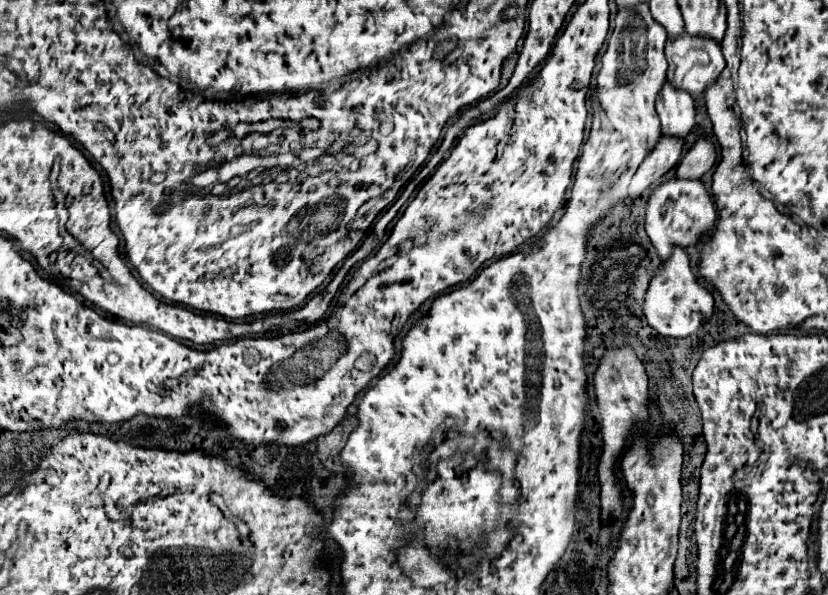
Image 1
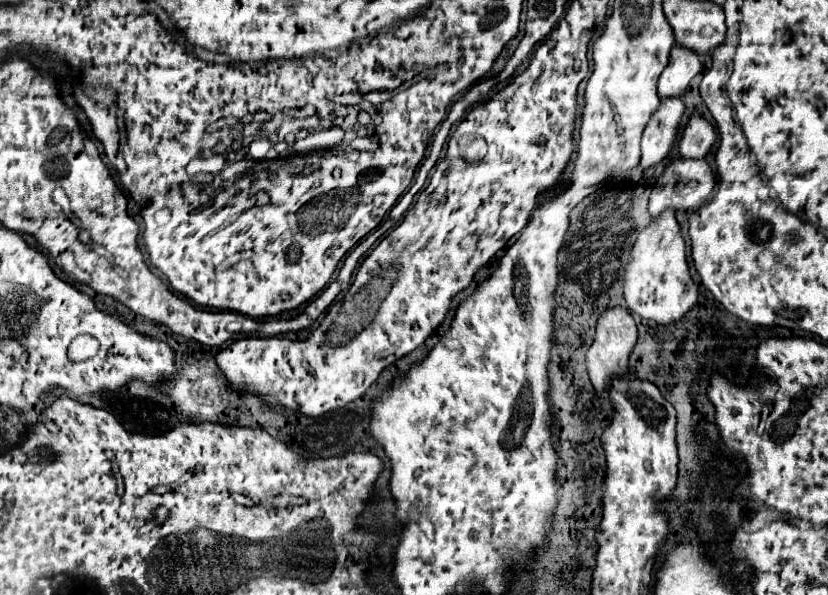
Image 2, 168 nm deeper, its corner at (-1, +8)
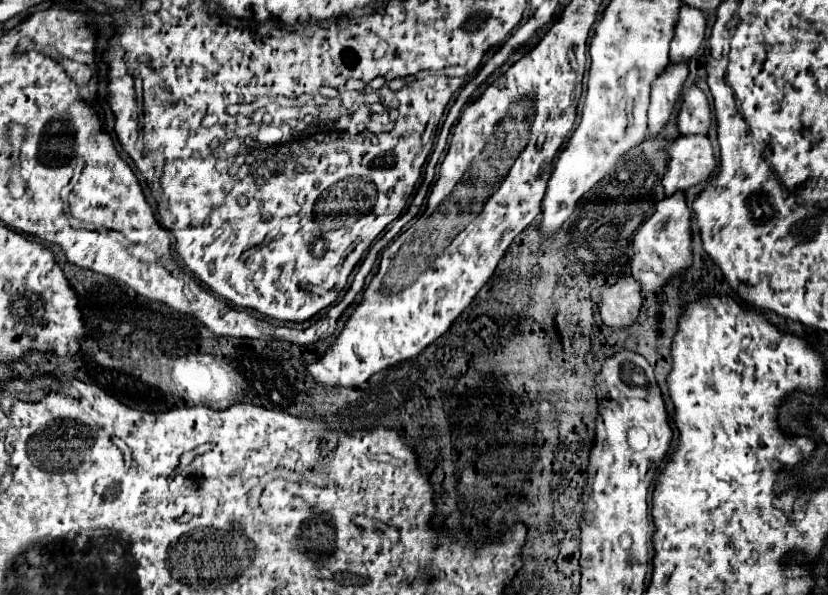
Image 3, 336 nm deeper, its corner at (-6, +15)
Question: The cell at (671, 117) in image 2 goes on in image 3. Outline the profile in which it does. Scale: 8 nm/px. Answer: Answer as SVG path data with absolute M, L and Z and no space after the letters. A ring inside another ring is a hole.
M666 65L666 69L654 79L652 99L648 109L648 127L650 133L660 133L666 125L678 97L682 91L682 83L688 77L688 65Z

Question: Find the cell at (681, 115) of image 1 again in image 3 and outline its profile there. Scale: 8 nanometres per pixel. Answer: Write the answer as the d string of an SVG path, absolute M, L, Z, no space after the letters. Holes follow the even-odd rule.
M680 5L674 31L676 33L670 43L670 61L690 61L690 57L698 51L700 43L704 41L706 17L702 17L698 9L690 9L690 5Z

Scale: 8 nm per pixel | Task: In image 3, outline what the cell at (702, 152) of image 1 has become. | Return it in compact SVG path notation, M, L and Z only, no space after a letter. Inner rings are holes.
M692 85L682 95L682 105L678 111L678 129L682 135L708 133L710 127L710 107L708 99L700 87Z

